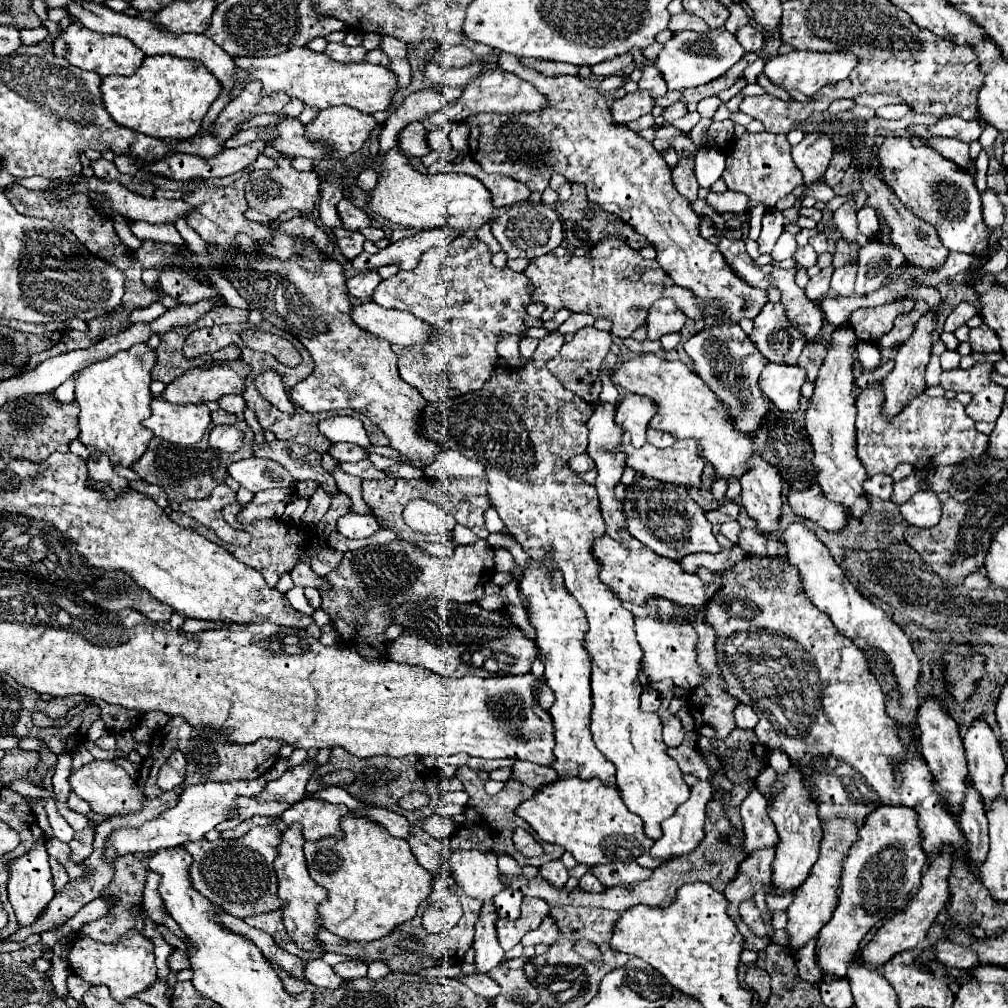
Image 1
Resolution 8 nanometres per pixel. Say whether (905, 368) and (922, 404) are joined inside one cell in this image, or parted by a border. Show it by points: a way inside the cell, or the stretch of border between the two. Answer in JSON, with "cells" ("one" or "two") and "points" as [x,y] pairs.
{"cells":"two","points":[[882,383],[886,396],[883,403],[883,414],[886,417],[899,415],[900,411],[916,395],[925,393]]}

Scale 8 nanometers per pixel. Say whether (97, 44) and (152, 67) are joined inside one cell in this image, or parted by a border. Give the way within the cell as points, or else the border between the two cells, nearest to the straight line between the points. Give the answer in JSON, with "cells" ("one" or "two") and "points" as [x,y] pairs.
{"cells":"two","points":[[101,78],[108,77],[108,75],[119,75],[129,77],[140,68],[140,65],[142,65],[142,63],[144,62],[145,56]]}

